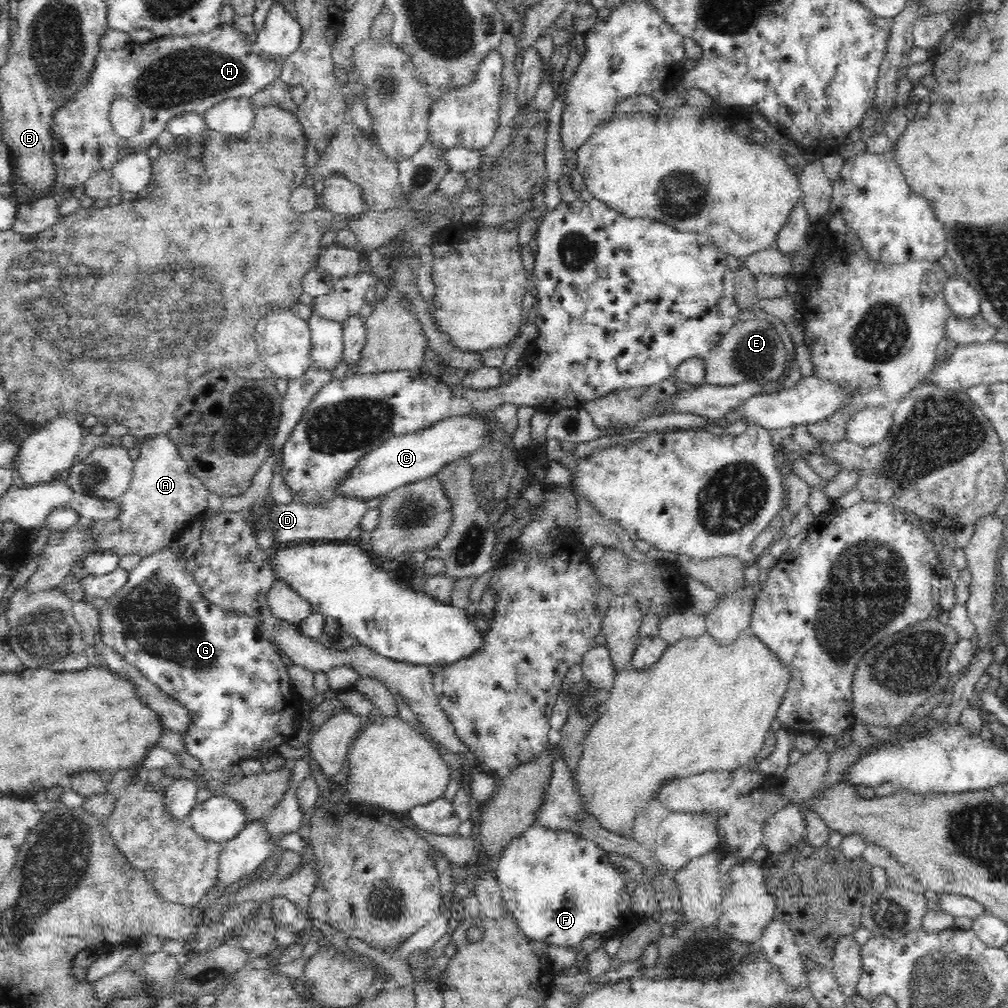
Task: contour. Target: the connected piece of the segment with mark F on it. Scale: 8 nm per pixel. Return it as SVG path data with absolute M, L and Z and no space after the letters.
M531 825L530 828L526 828L522 834L518 834L516 838L512 838L512 840L504 846L504 850L500 856L498 856L496 864L501 893L503 900L505 900L505 904L507 904L507 910L514 918L516 918L520 929L529 940L544 940L549 942L550 945L574 948L585 938L594 936L594 934L603 936L606 932L610 930L618 930L618 928L626 933L629 931L628 928L631 924L636 925L640 922L640 918L637 915L634 915L633 910L631 910L628 904L630 894L626 893L626 889L624 889L625 882L624 879L622 879L622 875L620 875L618 870L606 861L606 855L604 855L604 852L605 850L600 848L596 843L590 842L589 840L582 838L580 835L568 831L552 830L550 828L534 825Z

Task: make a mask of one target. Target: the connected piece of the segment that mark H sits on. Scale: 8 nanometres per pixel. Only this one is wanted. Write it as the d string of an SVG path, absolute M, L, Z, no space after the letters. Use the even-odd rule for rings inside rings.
M219 16L216 26L194 34L168 34L156 36L144 43L128 41L121 47L102 49L96 59L96 68L87 89L81 90L73 101L56 113L54 133L54 159L58 167L58 185L77 187L90 180L96 172L111 170L120 158L130 153L147 151L156 144L156 138L165 131L167 122L184 113L200 116L208 108L229 98L250 98L267 86L281 79L283 64L273 57L266 57L255 51L254 36L236 30L236 18L225 20ZM118 98L127 98L136 103L142 113L143 124L140 132L130 138L116 135L110 123L110 106Z

